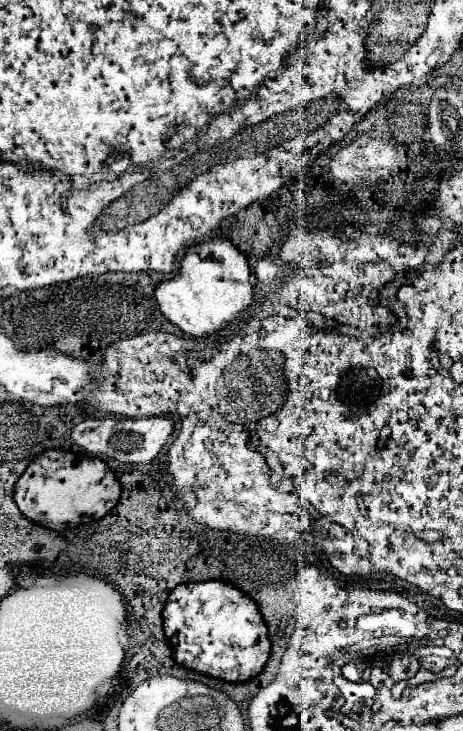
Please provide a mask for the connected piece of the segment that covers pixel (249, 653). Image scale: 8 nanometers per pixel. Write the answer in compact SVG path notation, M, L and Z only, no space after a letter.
M222 581L178 585L168 597L162 619L174 661L196 673L228 683L246 683L262 673L268 661L270 639L258 605Z

